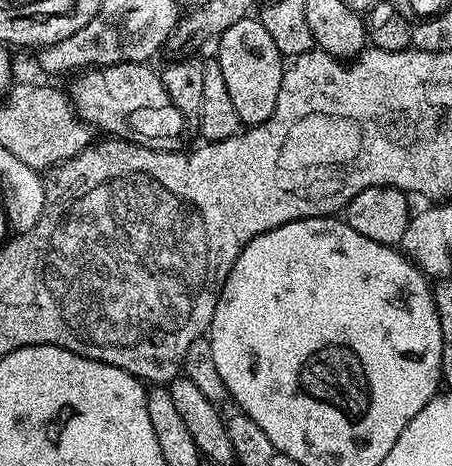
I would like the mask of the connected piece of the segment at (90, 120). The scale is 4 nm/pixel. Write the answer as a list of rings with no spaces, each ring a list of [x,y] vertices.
[[[143,62],[101,66],[73,77],[70,97],[76,115],[89,126],[122,142],[134,142],[151,150],[179,151],[184,142],[184,114],[174,108],[159,73]]]

